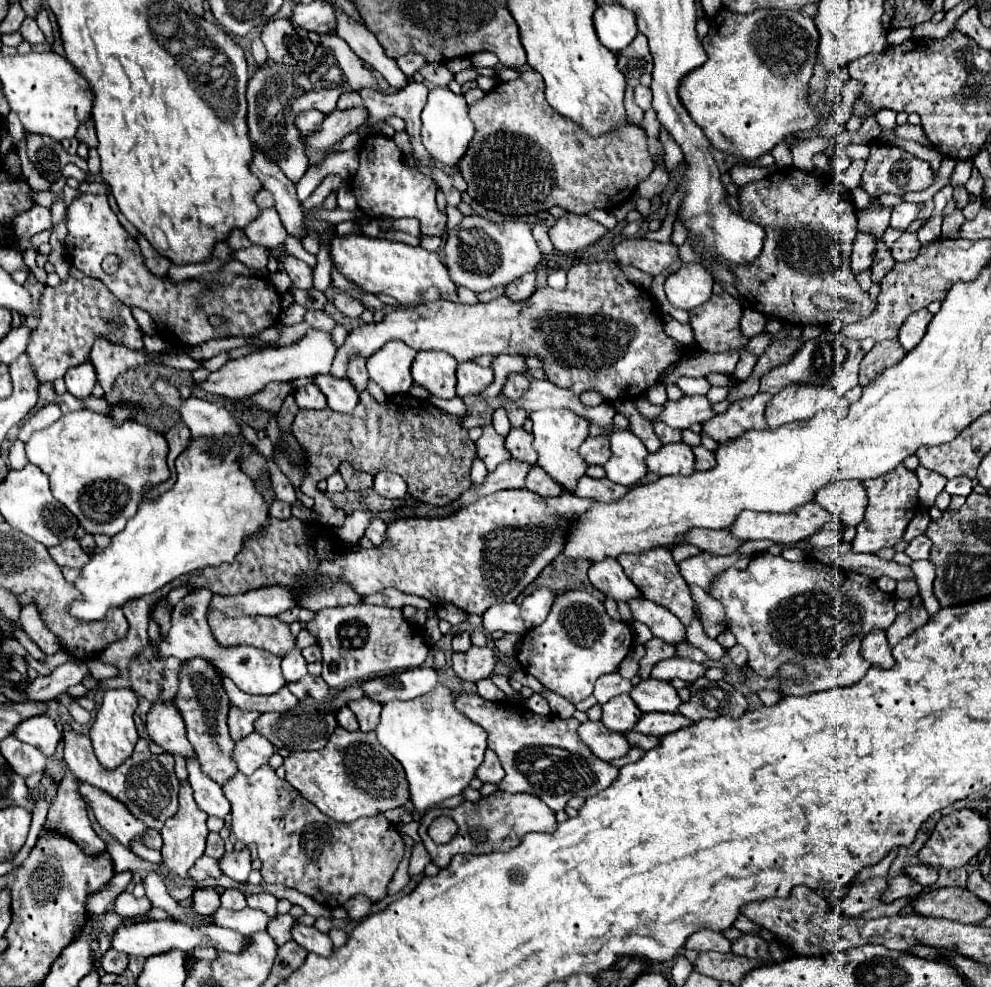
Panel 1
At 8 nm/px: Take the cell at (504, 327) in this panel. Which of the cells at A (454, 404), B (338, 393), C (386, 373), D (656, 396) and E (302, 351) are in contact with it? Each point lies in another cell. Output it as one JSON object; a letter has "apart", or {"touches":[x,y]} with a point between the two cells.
{"A":"apart","B":{"touches":[337,378]},"C":{"touches":[391,341]},"D":{"touches":[652,386]},"E":{"touches":[333,359]}}

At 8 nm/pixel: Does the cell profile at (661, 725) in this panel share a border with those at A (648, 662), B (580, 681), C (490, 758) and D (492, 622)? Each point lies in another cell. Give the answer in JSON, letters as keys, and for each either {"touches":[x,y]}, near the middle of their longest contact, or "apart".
{"A":"apart","B":"apart","C":"apart","D":"apart"}

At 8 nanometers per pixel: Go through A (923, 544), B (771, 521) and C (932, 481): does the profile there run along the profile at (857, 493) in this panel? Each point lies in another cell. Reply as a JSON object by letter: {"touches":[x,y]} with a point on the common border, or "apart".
{"A":"apart","B":{"touches":[824,508]},"C":"apart"}

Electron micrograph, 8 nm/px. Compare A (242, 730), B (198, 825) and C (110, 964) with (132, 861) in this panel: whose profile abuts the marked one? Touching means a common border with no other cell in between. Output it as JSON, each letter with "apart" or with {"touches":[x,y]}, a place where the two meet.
{"A":"apart","B":{"touches":[163,868]},"C":"apart"}

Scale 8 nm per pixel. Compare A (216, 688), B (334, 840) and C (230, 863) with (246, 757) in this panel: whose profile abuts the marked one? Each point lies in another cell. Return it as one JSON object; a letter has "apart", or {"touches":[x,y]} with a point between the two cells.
{"A":{"touches":[234,758]},"B":{"touches":[252,772]},"C":"apart"}

